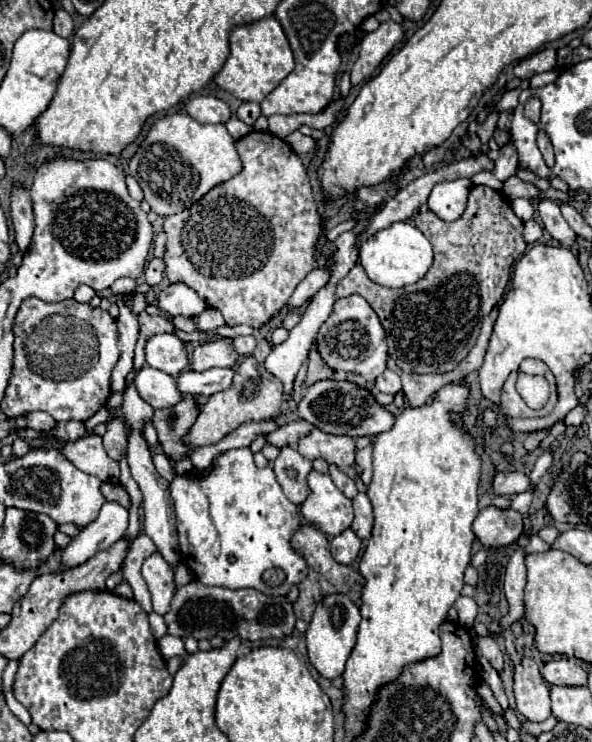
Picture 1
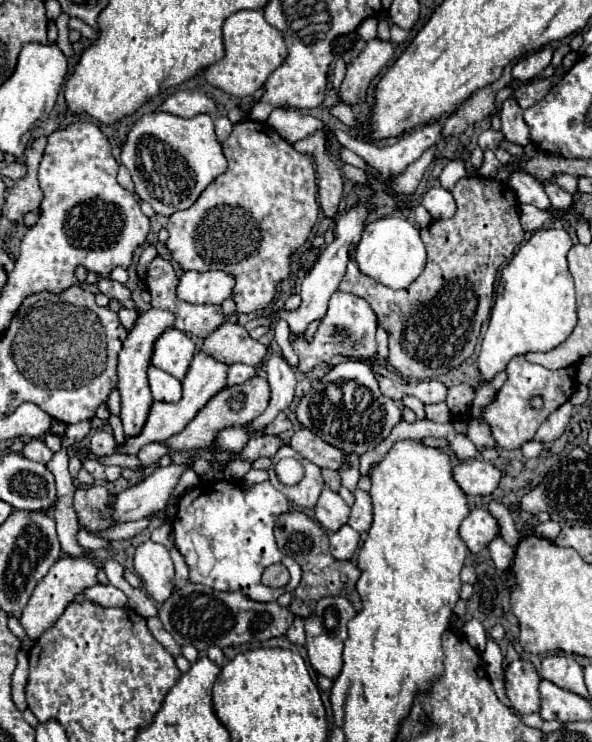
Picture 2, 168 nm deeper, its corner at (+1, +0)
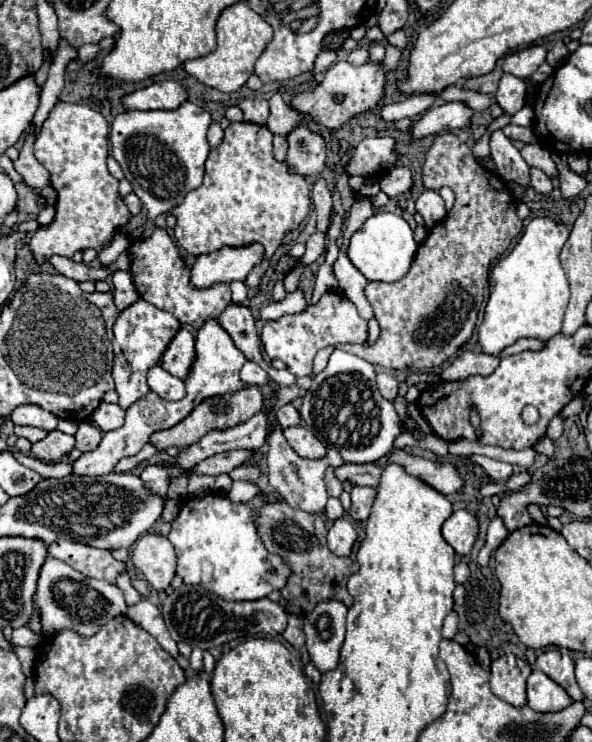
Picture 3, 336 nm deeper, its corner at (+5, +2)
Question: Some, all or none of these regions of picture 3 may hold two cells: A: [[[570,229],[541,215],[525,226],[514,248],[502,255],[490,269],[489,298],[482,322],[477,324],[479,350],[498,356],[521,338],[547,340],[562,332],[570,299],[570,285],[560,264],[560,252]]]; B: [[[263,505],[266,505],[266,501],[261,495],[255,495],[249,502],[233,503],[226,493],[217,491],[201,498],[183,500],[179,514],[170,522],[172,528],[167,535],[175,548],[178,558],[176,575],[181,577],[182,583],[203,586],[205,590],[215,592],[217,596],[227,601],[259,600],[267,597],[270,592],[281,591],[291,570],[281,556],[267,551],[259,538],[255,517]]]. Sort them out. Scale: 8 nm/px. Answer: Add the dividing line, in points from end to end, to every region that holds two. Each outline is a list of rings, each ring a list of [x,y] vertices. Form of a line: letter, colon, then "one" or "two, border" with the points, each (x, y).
A: one
B: one

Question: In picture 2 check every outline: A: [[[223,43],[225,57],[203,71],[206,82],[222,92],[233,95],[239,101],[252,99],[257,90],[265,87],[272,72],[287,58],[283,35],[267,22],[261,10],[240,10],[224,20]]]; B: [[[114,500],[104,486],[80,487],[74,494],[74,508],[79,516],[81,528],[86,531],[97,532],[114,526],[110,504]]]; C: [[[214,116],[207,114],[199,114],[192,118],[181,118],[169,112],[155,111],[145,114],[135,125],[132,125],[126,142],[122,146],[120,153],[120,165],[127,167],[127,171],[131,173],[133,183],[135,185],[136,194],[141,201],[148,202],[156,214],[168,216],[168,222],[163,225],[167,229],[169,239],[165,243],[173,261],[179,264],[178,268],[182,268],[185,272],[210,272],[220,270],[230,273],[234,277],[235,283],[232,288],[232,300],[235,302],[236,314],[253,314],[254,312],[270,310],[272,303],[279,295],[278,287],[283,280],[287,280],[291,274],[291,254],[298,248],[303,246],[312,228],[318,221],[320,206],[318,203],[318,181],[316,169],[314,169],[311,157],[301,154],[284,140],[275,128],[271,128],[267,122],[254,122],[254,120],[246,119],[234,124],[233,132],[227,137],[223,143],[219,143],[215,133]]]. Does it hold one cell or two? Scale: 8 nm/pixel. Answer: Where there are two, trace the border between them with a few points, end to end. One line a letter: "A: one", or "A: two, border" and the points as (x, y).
A: one
B: one
C: two, border (222, 143), (222, 153), (227, 162), (224, 172), (191, 205), (168, 216)

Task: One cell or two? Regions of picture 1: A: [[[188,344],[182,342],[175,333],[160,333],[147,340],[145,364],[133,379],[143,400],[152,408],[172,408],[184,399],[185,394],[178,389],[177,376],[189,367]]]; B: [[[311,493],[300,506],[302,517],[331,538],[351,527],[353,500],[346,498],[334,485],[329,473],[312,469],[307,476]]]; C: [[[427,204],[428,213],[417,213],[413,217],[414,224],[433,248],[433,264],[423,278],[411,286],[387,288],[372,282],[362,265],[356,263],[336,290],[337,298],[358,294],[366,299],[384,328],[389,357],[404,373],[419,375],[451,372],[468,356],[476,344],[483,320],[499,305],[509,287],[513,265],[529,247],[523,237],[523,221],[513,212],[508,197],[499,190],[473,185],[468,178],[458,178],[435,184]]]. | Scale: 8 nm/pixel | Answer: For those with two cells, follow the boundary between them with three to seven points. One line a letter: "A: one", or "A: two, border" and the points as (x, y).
A: two, border (145, 363), (161, 369), (176, 377)
B: one
C: two, border (472, 184), (467, 193), (466, 205), (456, 219), (445, 221), (435, 213), (429, 212)

